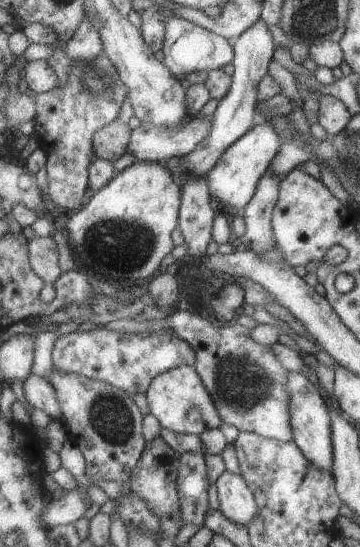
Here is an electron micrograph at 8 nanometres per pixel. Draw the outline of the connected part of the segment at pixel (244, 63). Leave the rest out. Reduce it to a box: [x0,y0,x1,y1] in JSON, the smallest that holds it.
[180,19,275,177]

